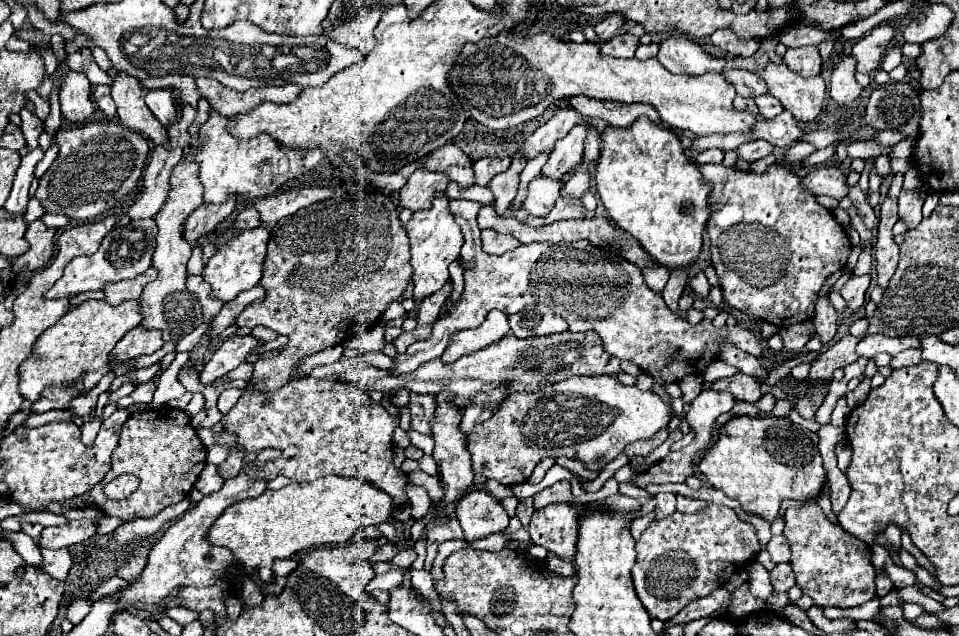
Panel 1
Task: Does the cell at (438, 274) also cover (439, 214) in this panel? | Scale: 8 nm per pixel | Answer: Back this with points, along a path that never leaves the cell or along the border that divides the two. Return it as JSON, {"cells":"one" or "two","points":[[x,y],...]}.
{"cells":"one","points":[[436,250]]}

